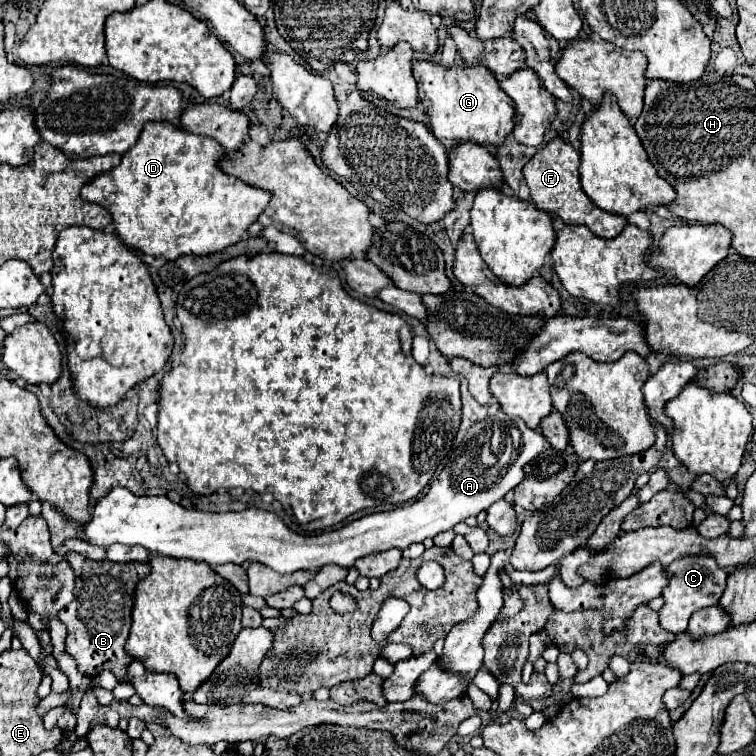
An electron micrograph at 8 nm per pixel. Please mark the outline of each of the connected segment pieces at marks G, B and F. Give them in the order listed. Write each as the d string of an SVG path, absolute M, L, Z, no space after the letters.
M415 61L413 75L419 85L419 101L429 115L431 131L437 139L447 139L443 143L455 145L459 141L475 141L481 145L501 145L513 131L513 101L487 67L443 67L431 61Z
M69 551L65 557L77 577L75 599L59 611L59 619L67 625L65 651L77 661L77 669L83 675L95 677L109 669L119 681L125 681L125 669L133 657L125 651L125 641L131 627L131 611L135 599L135 587L149 573L149 563L109 563L91 561L79 553Z
M561 137L551 139L543 149L539 149L523 167L525 181L531 189L531 199L541 211L551 211L561 217L567 225L587 225L599 237L617 237L627 225L627 217L599 209L579 185L579 153L565 143Z

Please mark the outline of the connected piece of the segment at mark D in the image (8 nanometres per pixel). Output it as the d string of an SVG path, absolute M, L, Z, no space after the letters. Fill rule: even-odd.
M147 123L137 143L123 155L121 163L109 173L97 175L81 189L85 201L93 201L109 209L117 235L123 243L153 257L177 259L181 255L211 255L225 247L241 241L243 233L251 223L257 221L259 213L269 205L269 191L253 189L221 171L219 161L229 153L215 141L203 135L187 133L173 123Z

